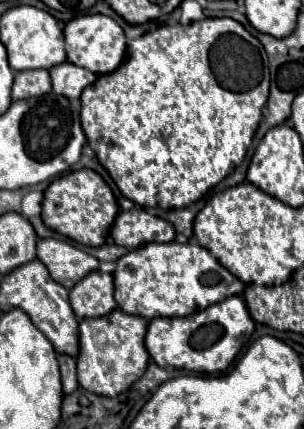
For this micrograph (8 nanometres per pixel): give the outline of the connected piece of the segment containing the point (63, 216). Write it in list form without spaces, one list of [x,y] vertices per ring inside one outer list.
[[[83,168],[59,176],[47,186],[41,218],[45,226],[79,244],[101,246],[107,240],[107,230],[111,228],[117,212],[119,212],[119,205],[107,182],[95,170]]]

